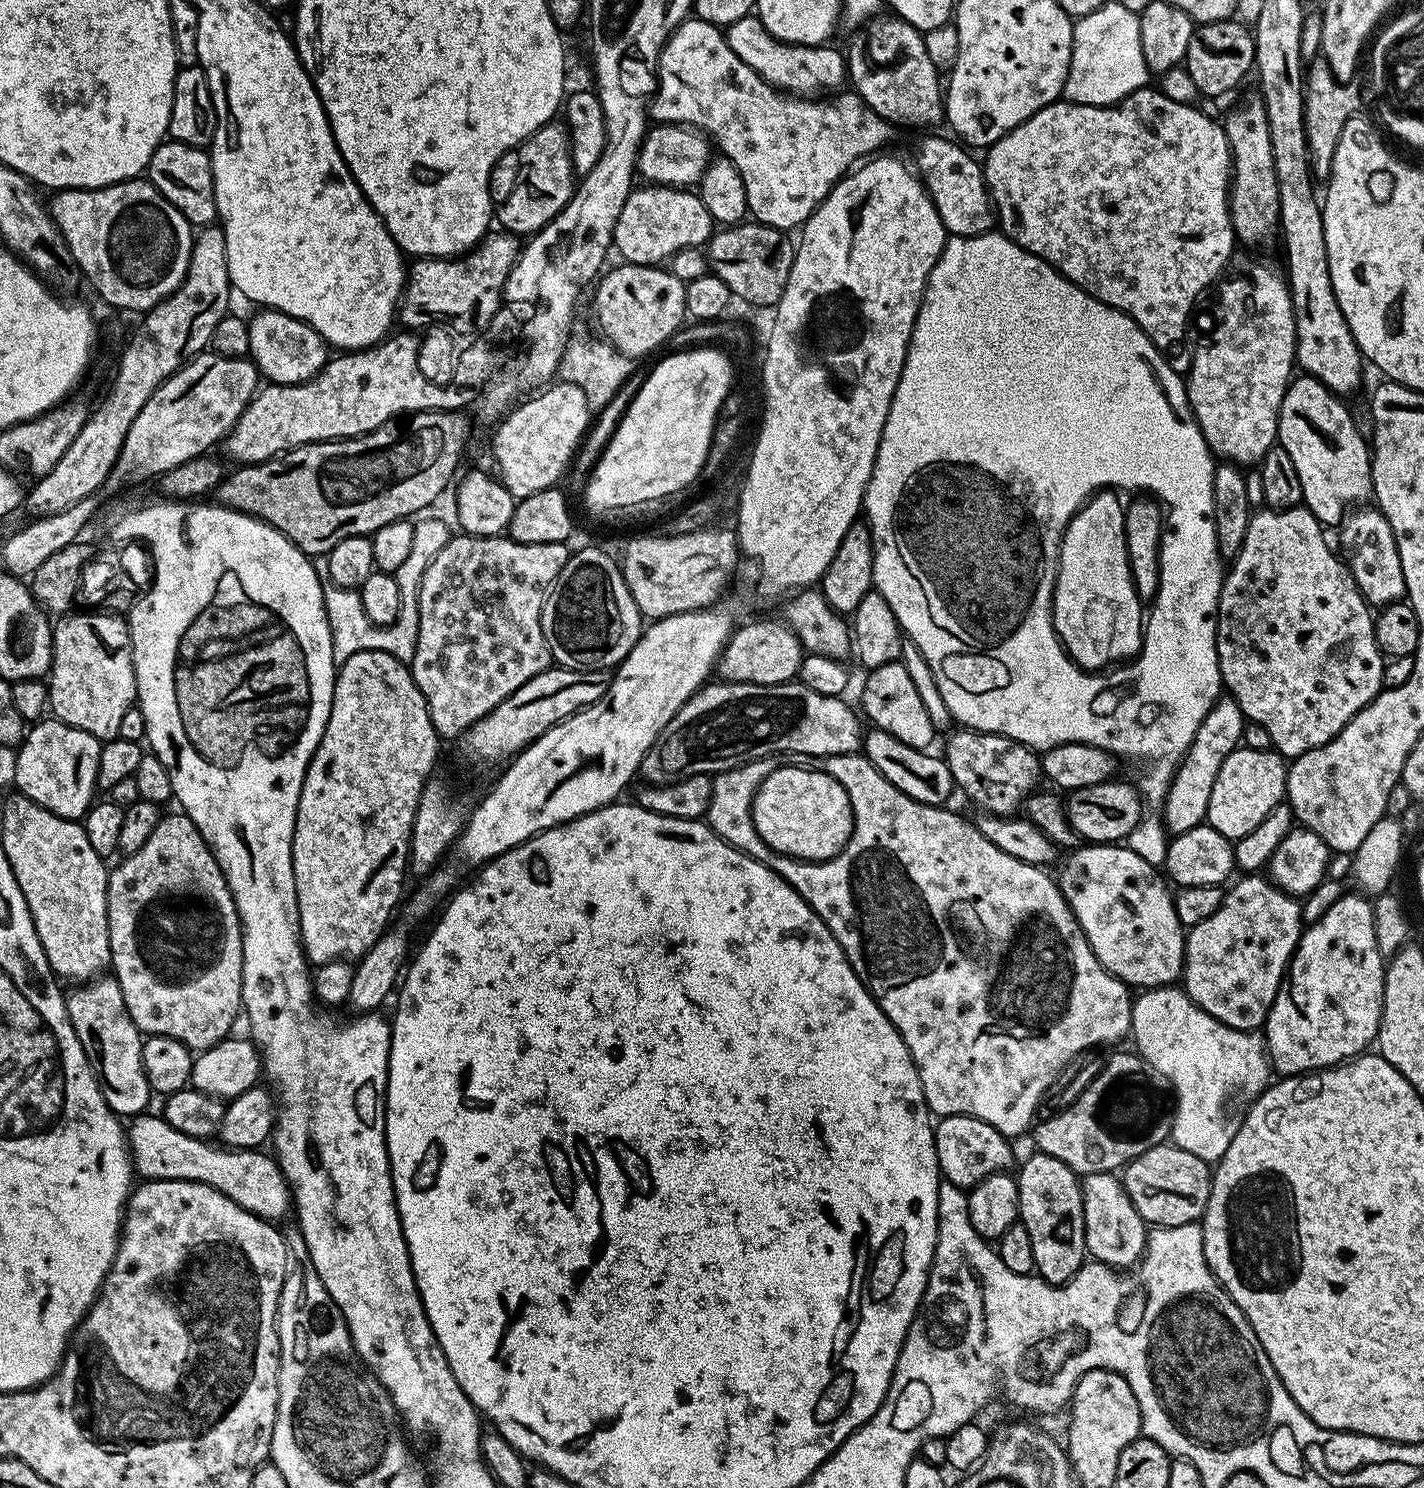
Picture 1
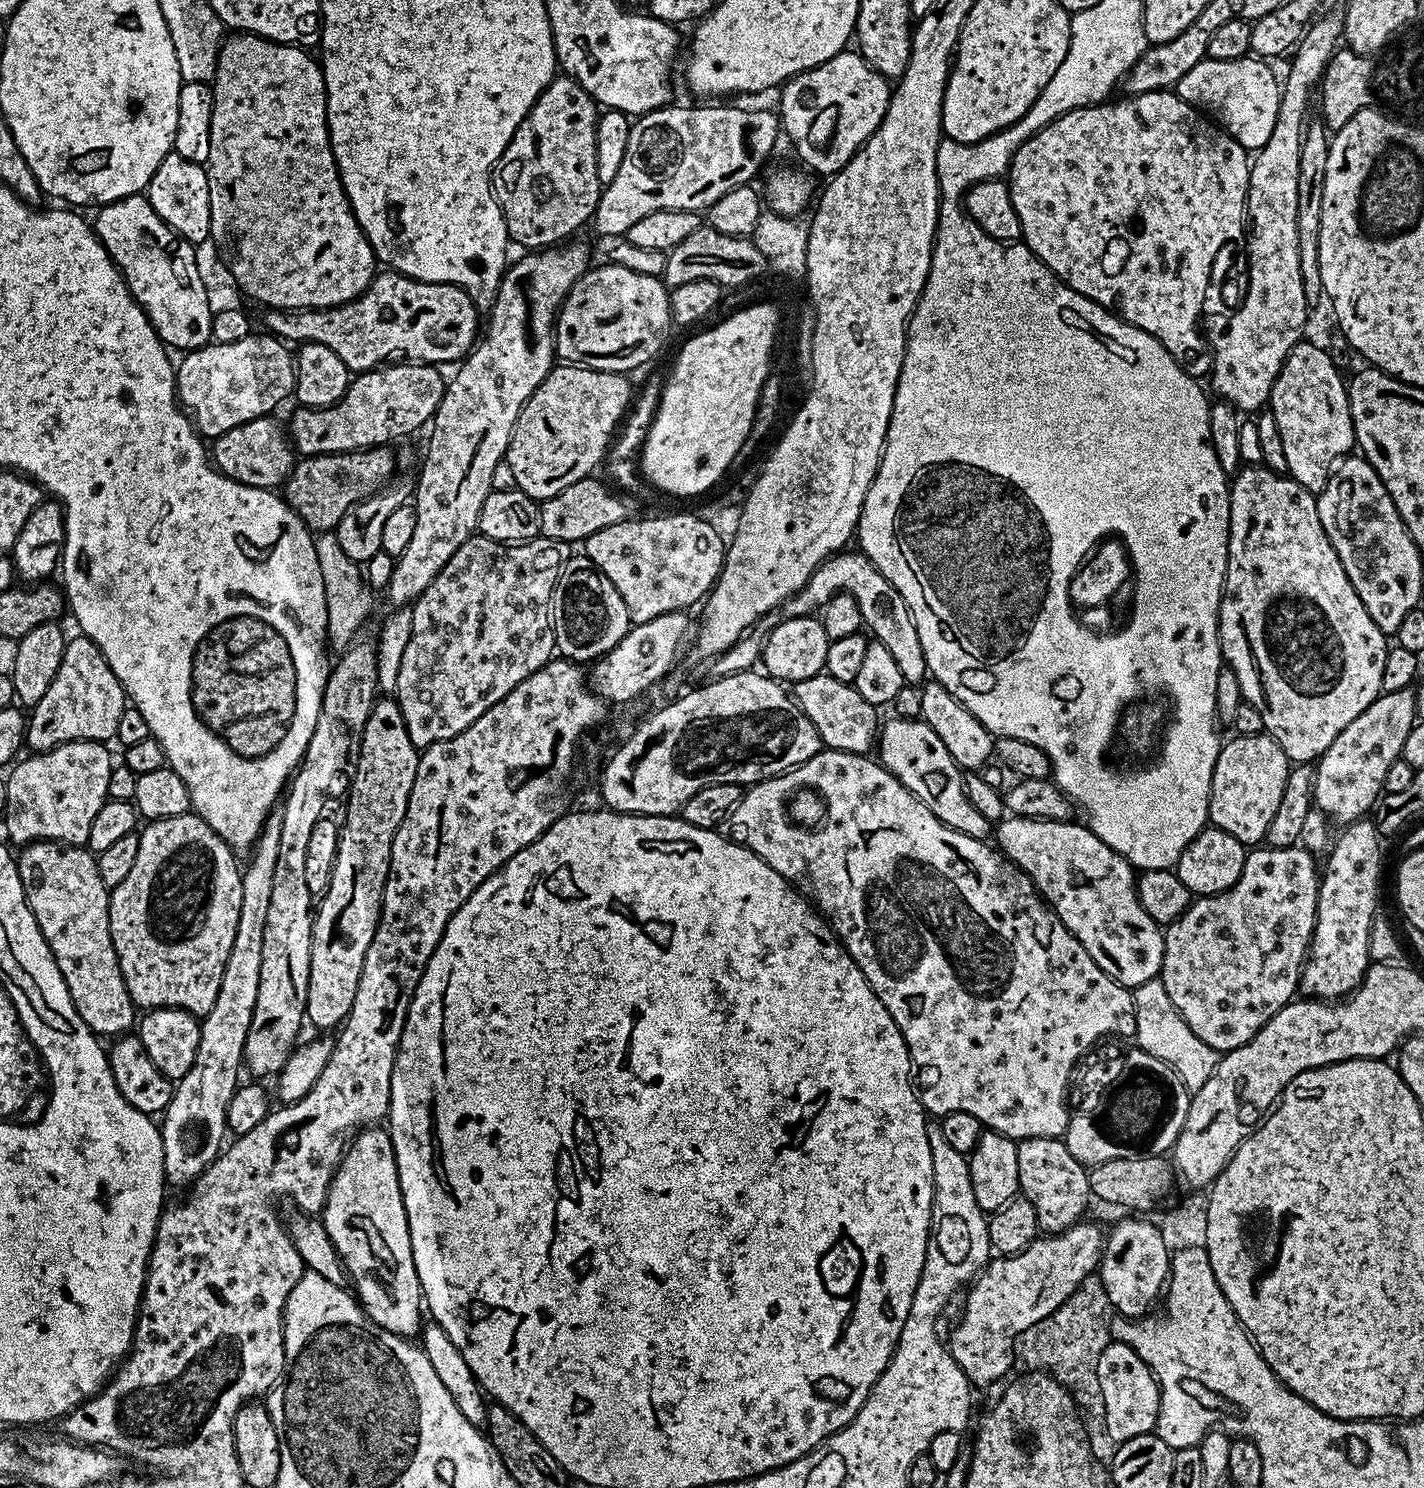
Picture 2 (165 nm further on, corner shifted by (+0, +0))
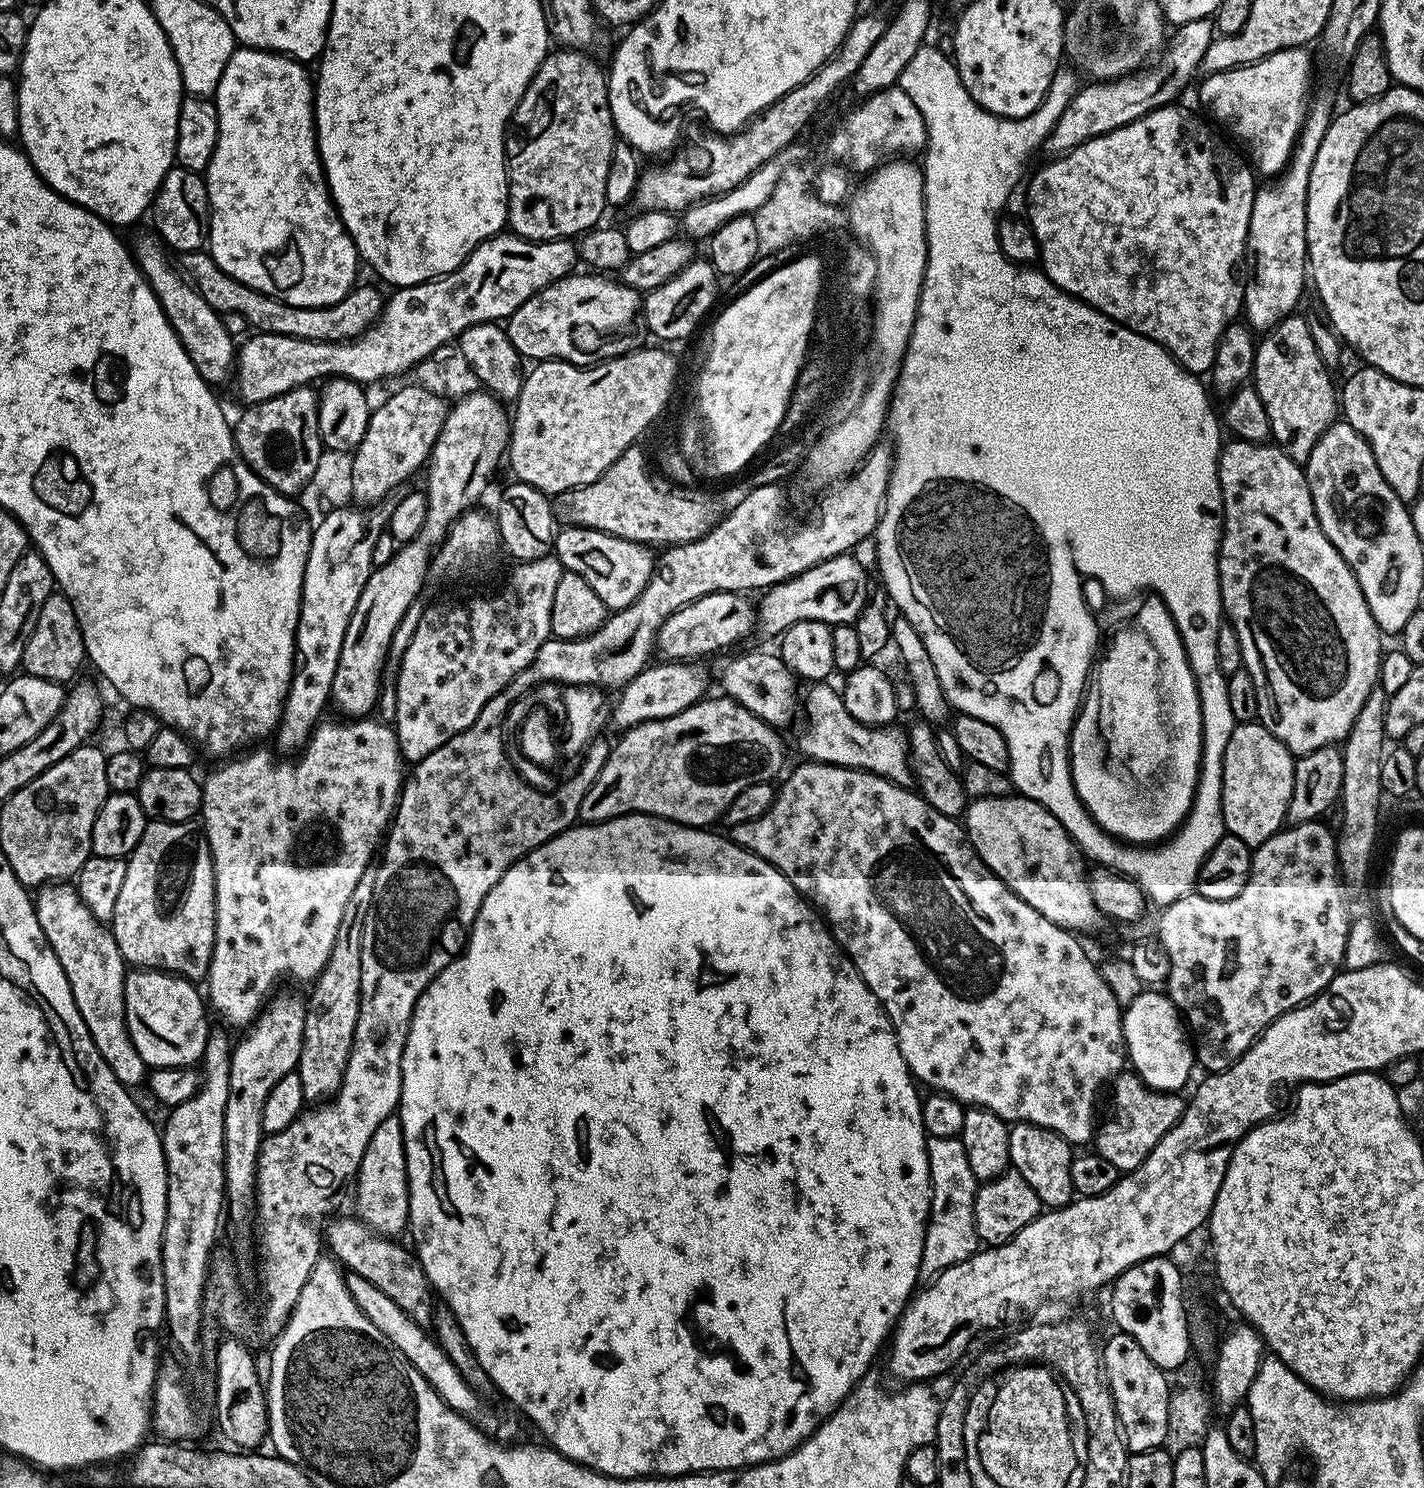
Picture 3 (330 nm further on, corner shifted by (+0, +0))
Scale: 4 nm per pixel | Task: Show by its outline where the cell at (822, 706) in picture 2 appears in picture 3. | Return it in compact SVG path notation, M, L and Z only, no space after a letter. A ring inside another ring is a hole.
M775 651L744 652L741 656L732 656L720 668L720 684L724 687L723 695L729 700L736 700L750 714L765 720L777 730L784 727L798 716L797 677L784 665L784 659Z

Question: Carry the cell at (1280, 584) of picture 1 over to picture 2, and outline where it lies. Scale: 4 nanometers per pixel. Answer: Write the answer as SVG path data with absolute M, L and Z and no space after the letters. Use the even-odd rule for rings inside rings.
M1267 466L1260 468L1241 467L1230 480L1230 518L1228 519L1228 569L1224 575L1224 590L1220 594L1220 655L1223 663L1238 674L1238 686L1242 686L1245 701L1262 714L1264 732L1278 742L1278 746L1287 755L1289 761L1306 764L1315 761L1370 702L1382 692L1382 666L1386 666L1386 654L1390 647L1389 637L1378 626L1374 626L1374 618L1366 614L1366 606L1362 606L1362 598L1354 590L1334 546L1330 546L1330 538L1326 538L1326 530L1322 530L1322 522L1318 518L1316 496L1303 488L1298 481L1287 474L1272 471Z

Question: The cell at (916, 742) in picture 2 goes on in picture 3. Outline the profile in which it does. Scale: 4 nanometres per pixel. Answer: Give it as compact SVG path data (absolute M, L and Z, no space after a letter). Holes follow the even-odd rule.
M816 682L802 696L802 716L808 719L804 733L797 738L801 757L818 764L837 764L839 768L858 768L861 772L872 772L884 776L901 786L910 780L910 757L907 753L908 738L896 726L873 726L854 719L846 710L844 697L831 688L831 683Z

